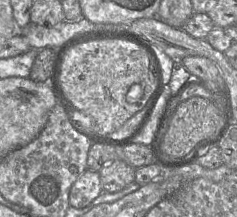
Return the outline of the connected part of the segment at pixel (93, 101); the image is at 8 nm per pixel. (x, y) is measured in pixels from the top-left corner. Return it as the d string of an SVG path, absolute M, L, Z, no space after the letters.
M99 40L78 44L64 56L59 82L68 102L94 121L99 135L114 133L149 102L155 87L147 51L127 40Z

